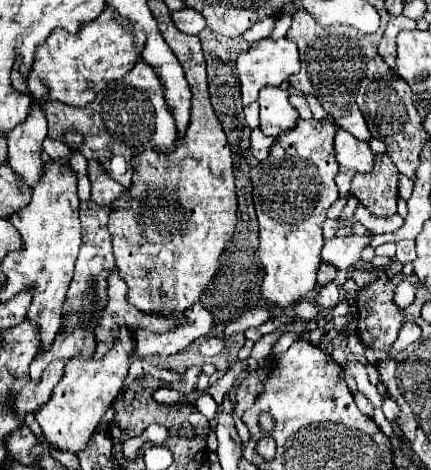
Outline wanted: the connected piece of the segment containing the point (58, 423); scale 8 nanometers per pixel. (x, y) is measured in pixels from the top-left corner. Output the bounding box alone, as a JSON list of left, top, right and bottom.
[35,331,133,453]

